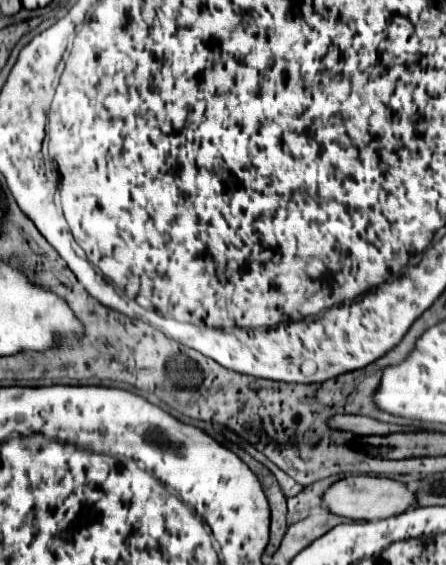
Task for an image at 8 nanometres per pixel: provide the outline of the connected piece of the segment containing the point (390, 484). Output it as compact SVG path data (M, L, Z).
M358 475L358 477L348 477L332 483L322 493L322 503L332 515L338 515L338 517L348 517L352 521L378 521L412 509L412 491L408 489L408 485L394 479Z

